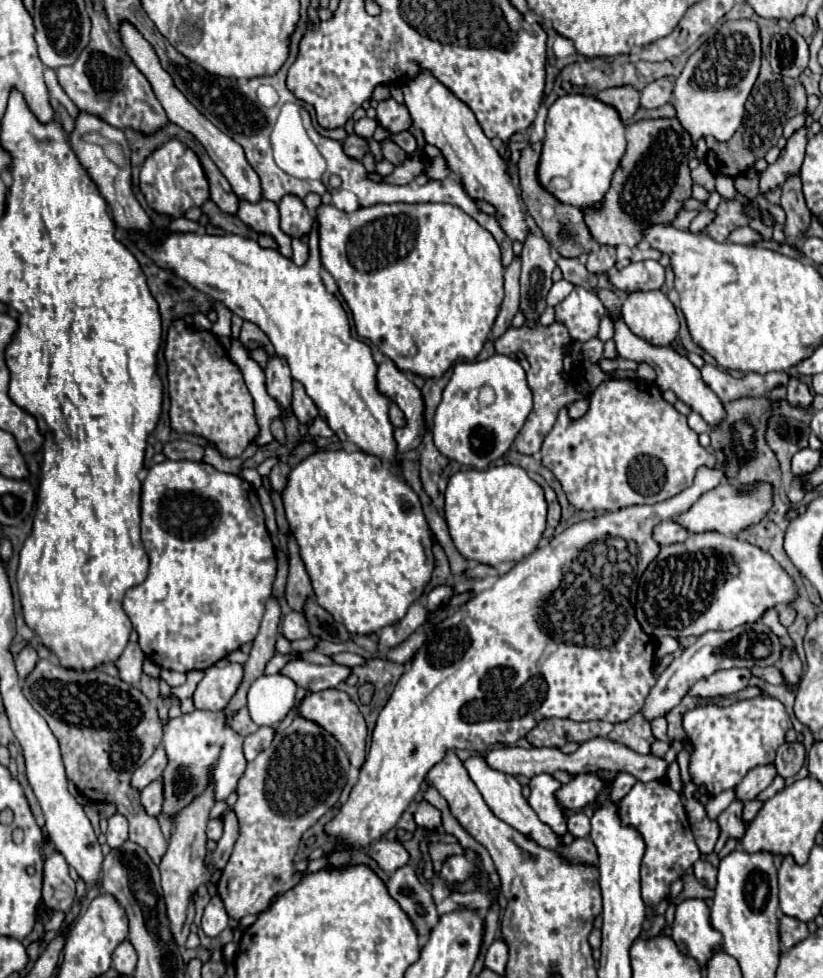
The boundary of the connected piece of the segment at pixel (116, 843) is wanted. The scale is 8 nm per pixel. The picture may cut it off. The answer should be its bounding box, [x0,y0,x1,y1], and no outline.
[106,813,128,849]

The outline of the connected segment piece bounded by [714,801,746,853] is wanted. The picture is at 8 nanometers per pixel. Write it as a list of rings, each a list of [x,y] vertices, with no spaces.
[[[732,801],[730,807],[718,817],[718,827],[720,827],[720,837],[716,841],[714,853],[720,853],[724,843],[728,839],[740,839],[744,835],[744,819],[742,819],[742,803]]]

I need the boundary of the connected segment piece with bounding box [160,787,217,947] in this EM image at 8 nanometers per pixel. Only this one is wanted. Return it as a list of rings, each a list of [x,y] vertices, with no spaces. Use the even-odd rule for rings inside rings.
[[[212,787],[194,799],[186,809],[182,809],[174,817],[174,833],[168,843],[168,851],[160,863],[160,873],[162,873],[162,889],[164,889],[164,901],[166,901],[166,915],[168,915],[168,927],[172,931],[172,937],[176,945],[184,947],[188,933],[190,933],[190,923],[194,919],[194,903],[192,895],[201,885],[205,885],[211,897],[217,894],[217,887],[210,881],[210,873],[204,867],[204,853],[206,853],[206,823],[208,823],[208,813],[214,805],[214,795]]]

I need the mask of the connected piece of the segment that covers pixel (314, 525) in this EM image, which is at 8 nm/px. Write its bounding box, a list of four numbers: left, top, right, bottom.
[282,449,434,635]

